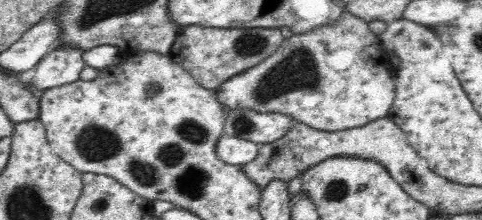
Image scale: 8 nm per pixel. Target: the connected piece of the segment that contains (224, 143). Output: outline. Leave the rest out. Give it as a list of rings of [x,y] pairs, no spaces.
[[[222,135],[218,140],[216,154],[228,164],[242,166],[256,160],[262,144],[232,135]]]

